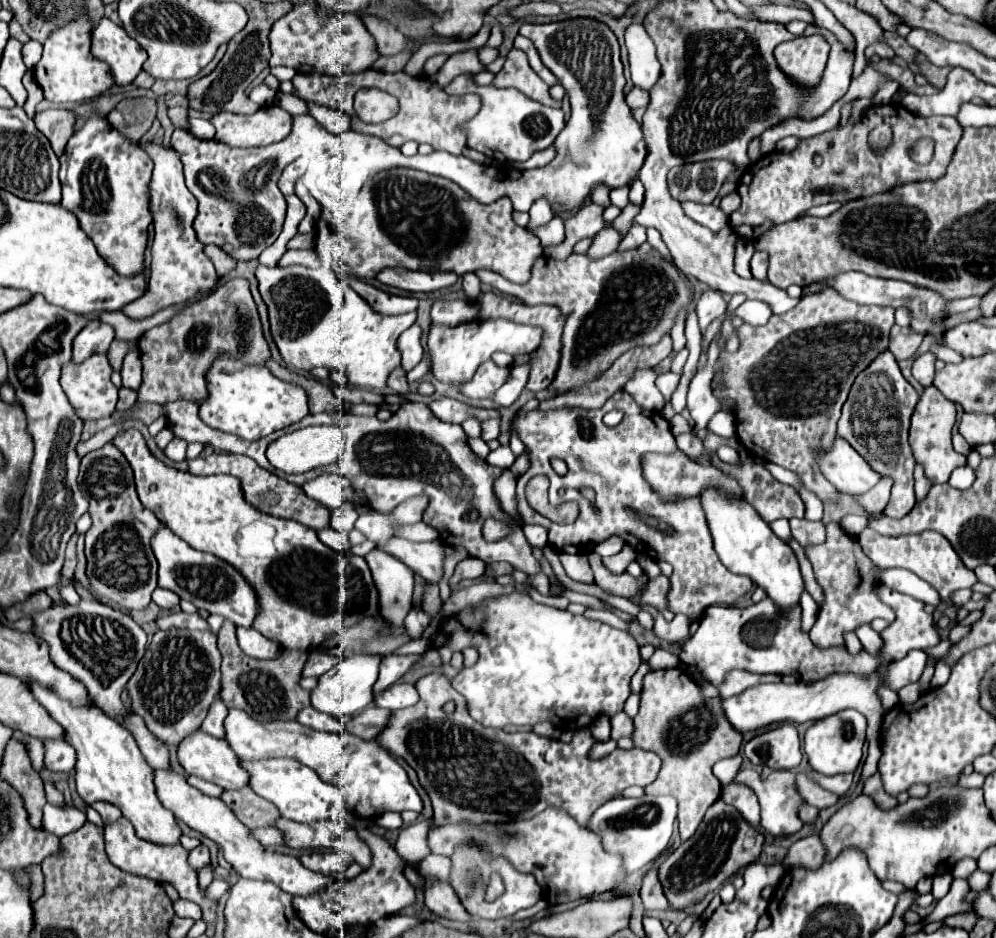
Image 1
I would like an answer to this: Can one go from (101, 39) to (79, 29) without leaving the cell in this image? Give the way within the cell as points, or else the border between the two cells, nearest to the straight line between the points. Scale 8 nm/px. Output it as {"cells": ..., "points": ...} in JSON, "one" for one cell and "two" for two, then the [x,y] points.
{"cells":"two","points":[[92,30],[92,56],[110,67],[114,81],[113,87]]}

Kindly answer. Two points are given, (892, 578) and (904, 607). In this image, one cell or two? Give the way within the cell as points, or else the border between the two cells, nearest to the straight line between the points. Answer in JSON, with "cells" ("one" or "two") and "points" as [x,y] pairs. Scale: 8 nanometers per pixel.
{"cells":"two","points":[[882,585],[892,590],[909,594],[915,599],[922,600],[925,604]]}

